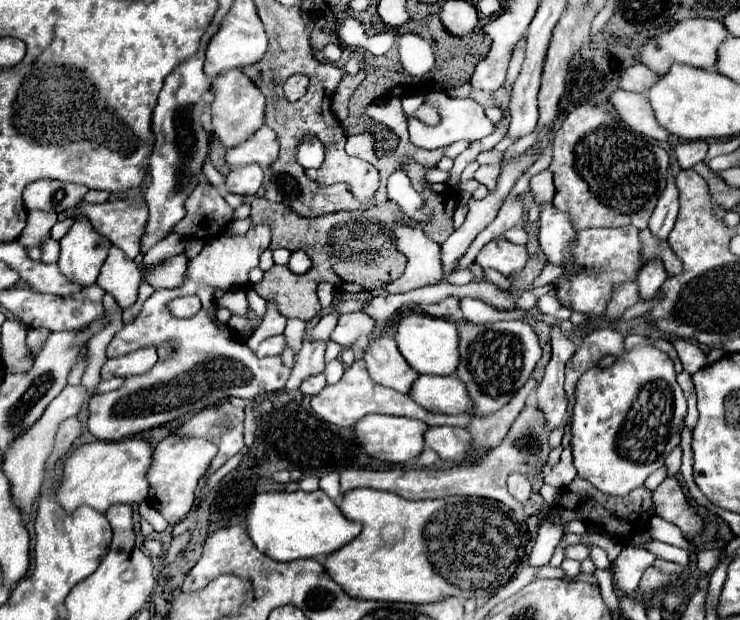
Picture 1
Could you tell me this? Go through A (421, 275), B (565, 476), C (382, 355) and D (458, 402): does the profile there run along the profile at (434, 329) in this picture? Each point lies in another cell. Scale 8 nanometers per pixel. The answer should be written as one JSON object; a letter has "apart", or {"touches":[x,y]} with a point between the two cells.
{"A":"apart","B":"apart","C":{"touches":[401,353]},"D":{"touches":[436,375]}}

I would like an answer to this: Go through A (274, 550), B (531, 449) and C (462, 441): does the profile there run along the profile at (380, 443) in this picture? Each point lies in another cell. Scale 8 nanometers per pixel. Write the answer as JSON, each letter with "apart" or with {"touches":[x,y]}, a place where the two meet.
{"A":"apart","B":{"touches":[397,465]},"C":{"touches":[423,437]}}

